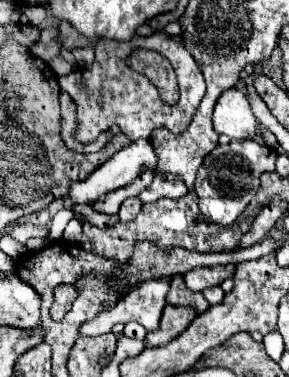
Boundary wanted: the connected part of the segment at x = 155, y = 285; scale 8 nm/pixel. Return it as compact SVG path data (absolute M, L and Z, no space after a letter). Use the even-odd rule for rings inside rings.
M168 279L144 281L142 285L128 291L122 297L122 301L116 303L114 309L104 311L98 317L94 317L92 321L86 321L84 325L80 325L78 335L88 335L88 337L104 335L104 333L112 331L112 325L118 321L122 321L122 323L136 321L146 331L158 329L162 309L166 305L164 299L166 299L168 287L170 287Z

